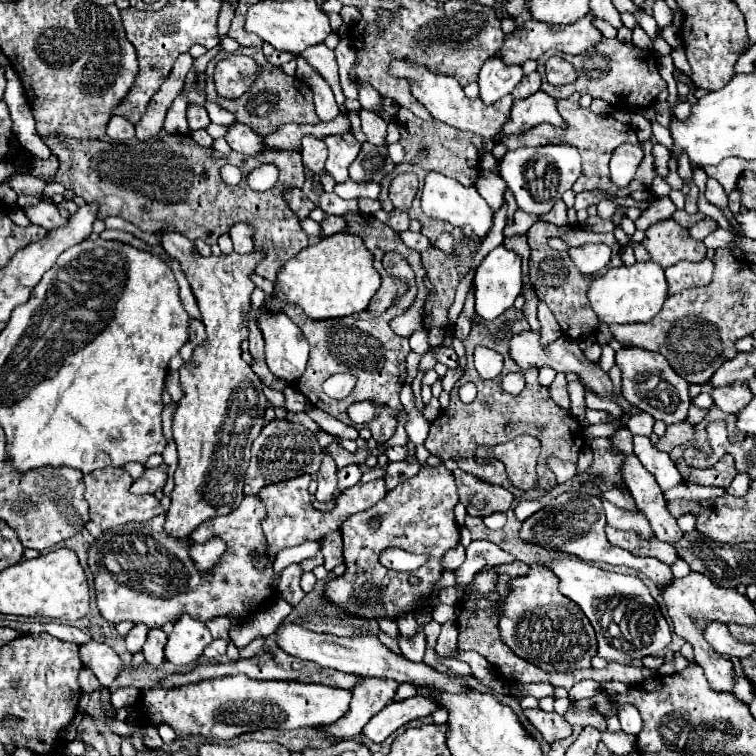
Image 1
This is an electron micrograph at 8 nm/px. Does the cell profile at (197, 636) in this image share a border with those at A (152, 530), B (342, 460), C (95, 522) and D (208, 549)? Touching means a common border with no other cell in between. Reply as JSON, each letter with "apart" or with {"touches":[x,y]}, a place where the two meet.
{"A":{"touches":[189,616]},"B":"apart","C":"apart","D":"apart"}

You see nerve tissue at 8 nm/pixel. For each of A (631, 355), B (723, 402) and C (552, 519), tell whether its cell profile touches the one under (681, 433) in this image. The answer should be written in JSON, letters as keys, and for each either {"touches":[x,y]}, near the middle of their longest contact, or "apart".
{"A":{"touches":[675,422]},"B":"apart","C":"apart"}

